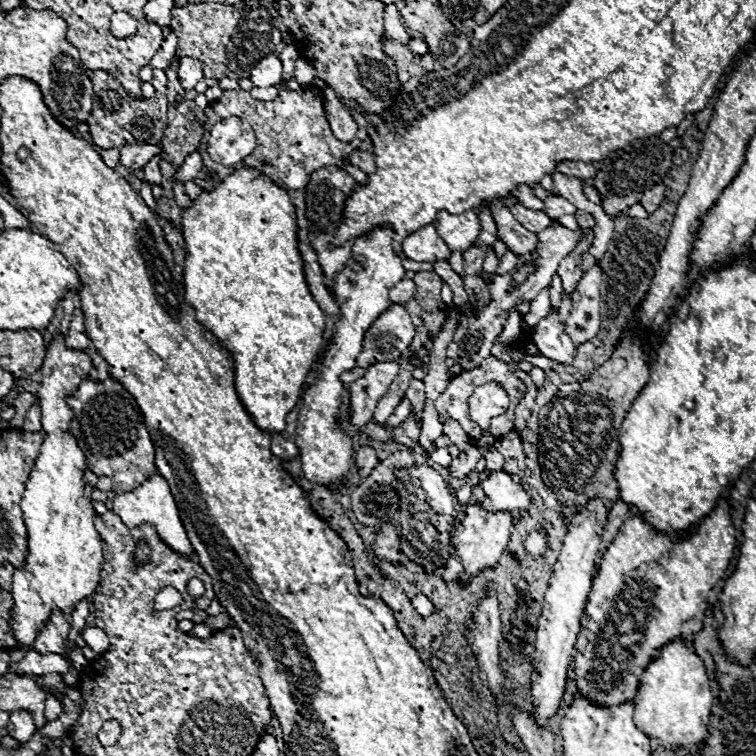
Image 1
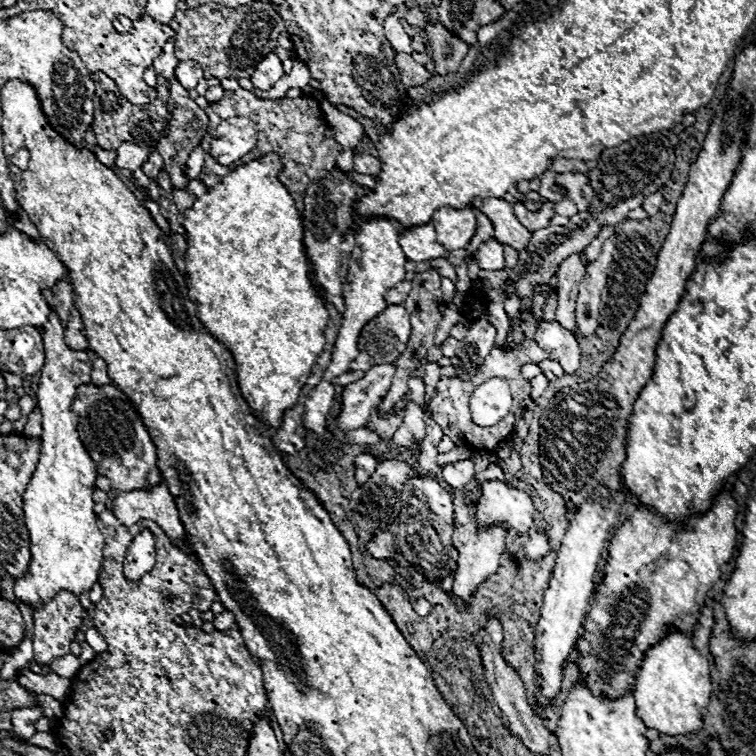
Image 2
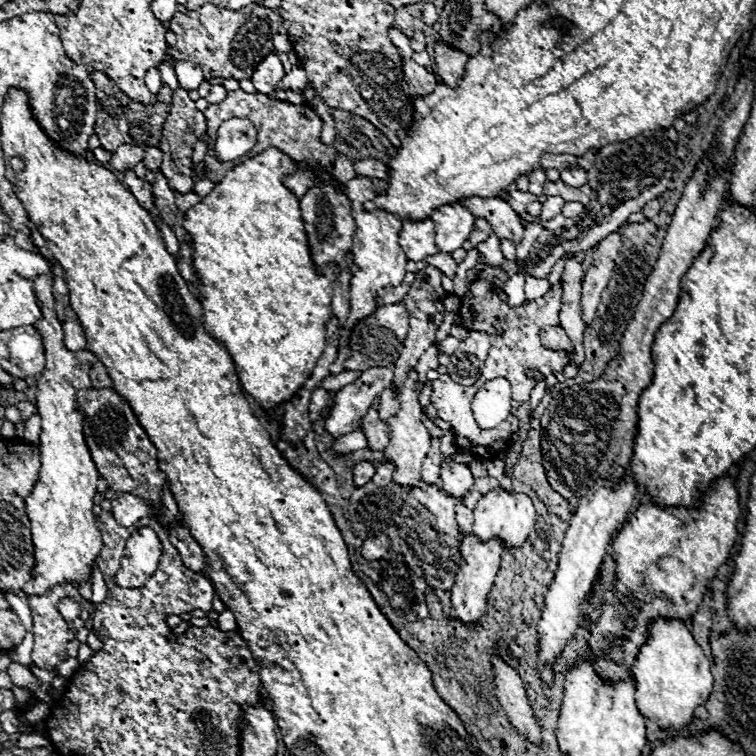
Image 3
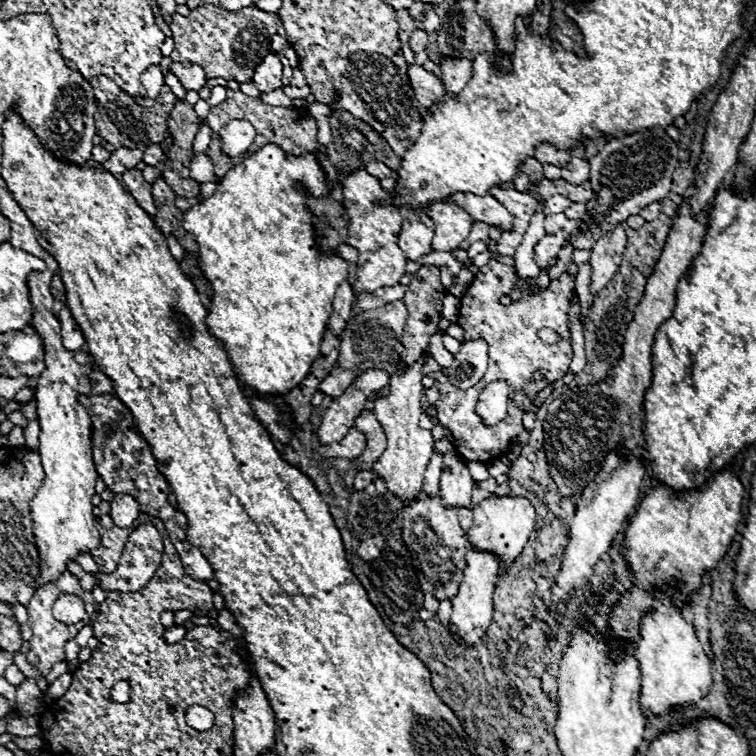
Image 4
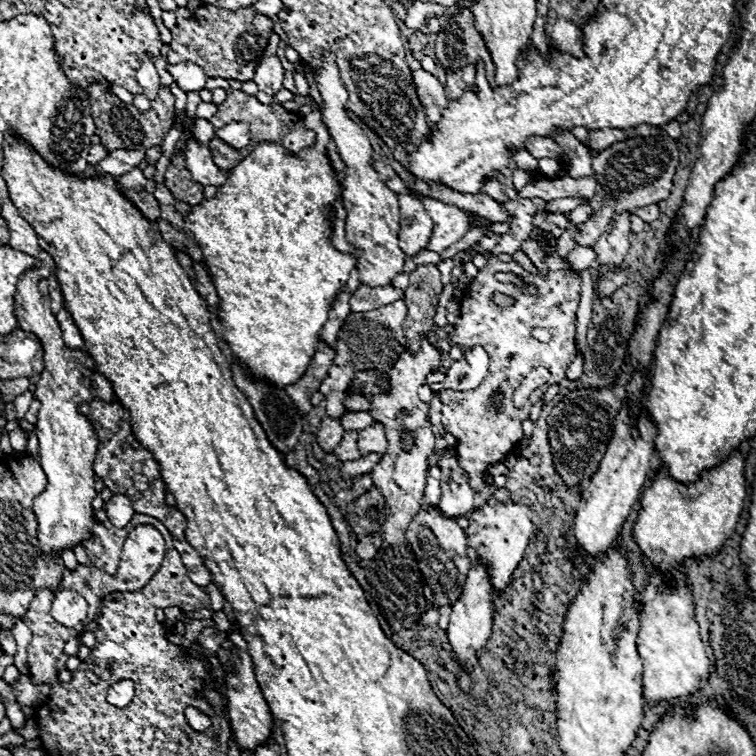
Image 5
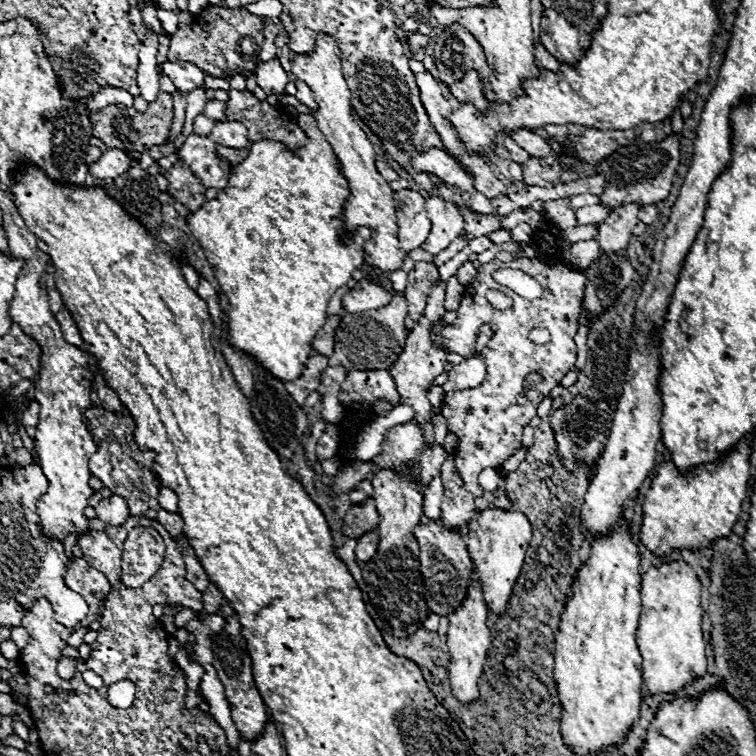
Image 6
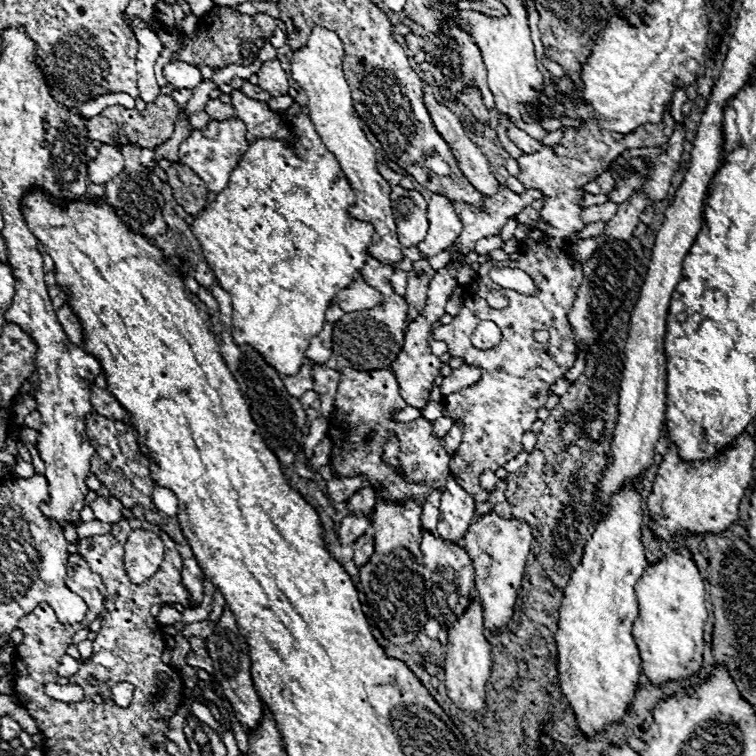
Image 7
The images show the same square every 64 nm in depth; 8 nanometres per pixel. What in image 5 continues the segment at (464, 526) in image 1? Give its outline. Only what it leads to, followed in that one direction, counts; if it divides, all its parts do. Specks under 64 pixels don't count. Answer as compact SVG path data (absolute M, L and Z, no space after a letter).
M478 558L472 562L472 568L466 574L466 582L462 584L462 596L452 604L450 626L448 626L448 640L458 658L466 664L466 668L474 668L476 652L490 638L492 614L494 614L494 604L492 604L492 584L488 576L488 566Z

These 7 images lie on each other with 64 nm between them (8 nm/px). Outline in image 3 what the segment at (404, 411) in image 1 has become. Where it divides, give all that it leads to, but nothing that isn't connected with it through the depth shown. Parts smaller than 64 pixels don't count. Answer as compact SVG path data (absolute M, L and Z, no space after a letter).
M370 408L368 416L364 416L360 430L366 434L368 438L368 448L370 450L382 450L388 446L388 428L386 424L378 418L378 412L374 408Z

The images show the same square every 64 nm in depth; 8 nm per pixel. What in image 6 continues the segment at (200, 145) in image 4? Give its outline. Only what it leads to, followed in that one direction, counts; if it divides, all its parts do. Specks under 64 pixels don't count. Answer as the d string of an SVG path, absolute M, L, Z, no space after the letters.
M196 116L196 120L194 120L194 134L200 134L200 136L208 136L210 132L212 132L212 128L214 128L214 122L210 120L210 118L206 118L206 116Z

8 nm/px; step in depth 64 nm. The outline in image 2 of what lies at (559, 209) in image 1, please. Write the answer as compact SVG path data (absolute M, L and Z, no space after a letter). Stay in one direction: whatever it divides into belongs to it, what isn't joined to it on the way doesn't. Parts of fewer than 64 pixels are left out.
M560 200L554 204L554 214L560 214L560 216L574 216L578 214L578 208L572 200Z

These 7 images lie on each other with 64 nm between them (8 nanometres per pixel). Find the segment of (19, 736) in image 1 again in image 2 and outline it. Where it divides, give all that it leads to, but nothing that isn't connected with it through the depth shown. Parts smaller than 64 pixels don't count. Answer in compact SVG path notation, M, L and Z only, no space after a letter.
M24 708L12 712L12 734L20 740L28 740L36 734L36 720L42 716L42 708Z

